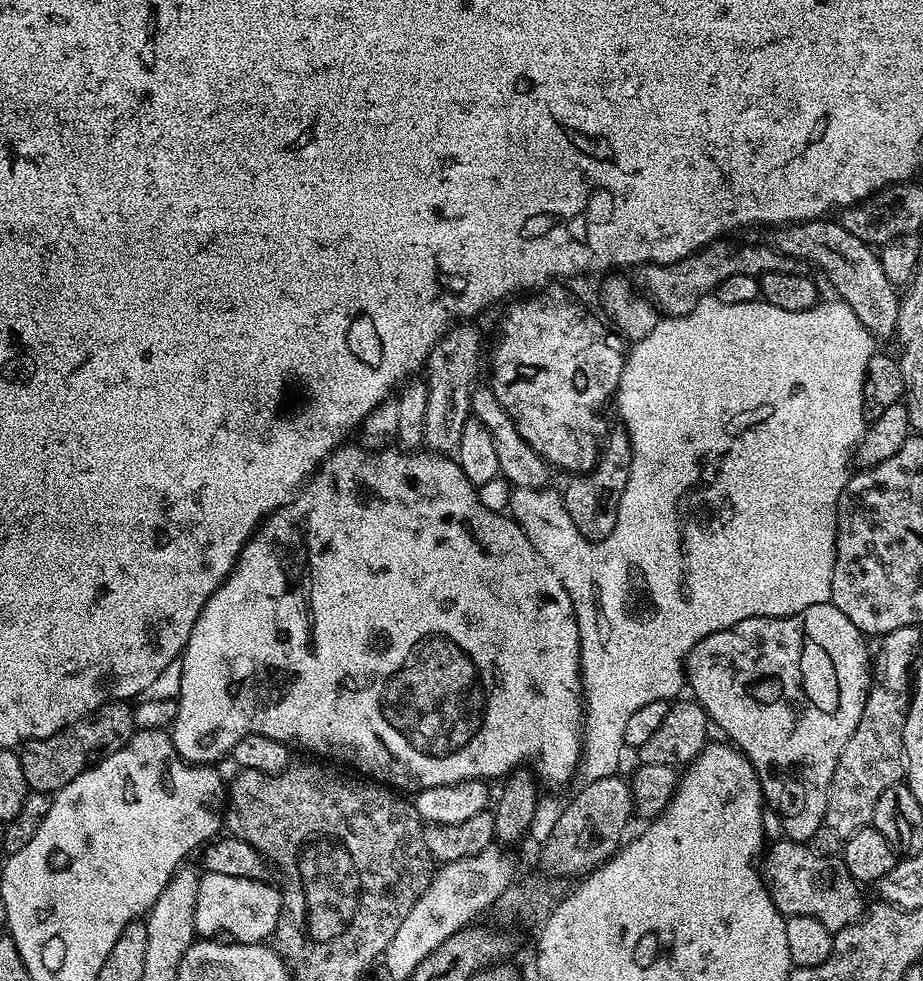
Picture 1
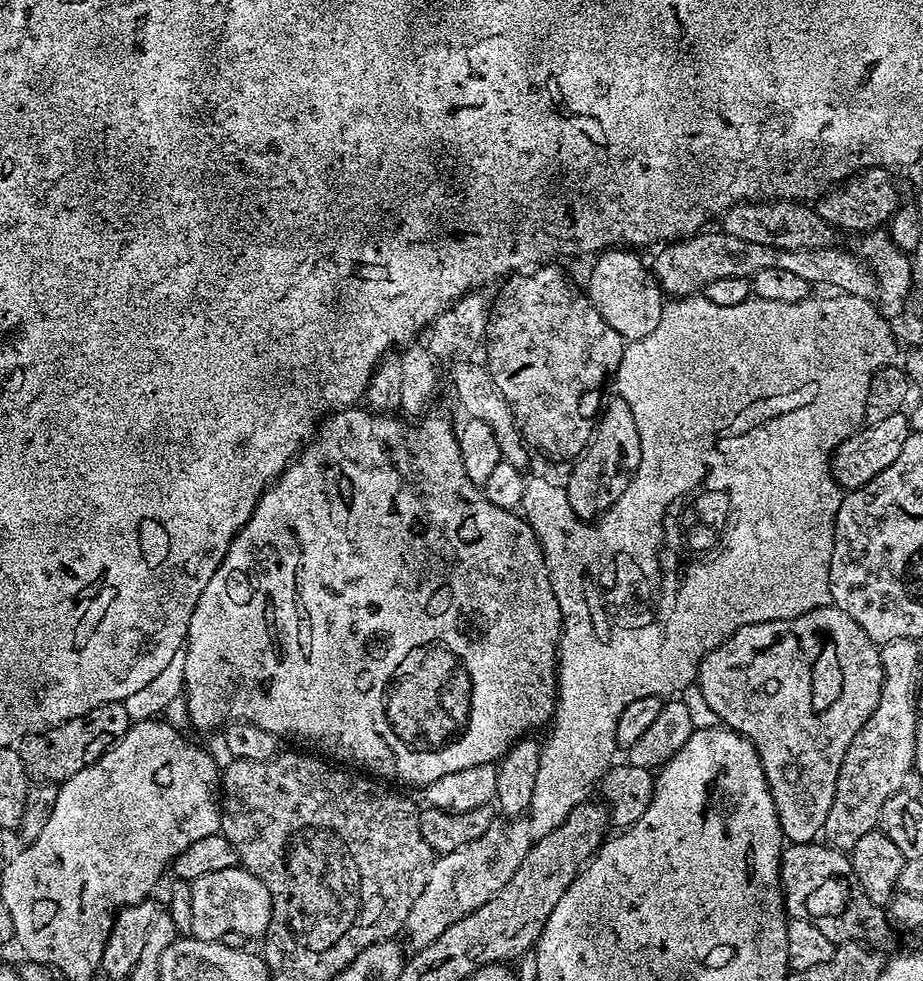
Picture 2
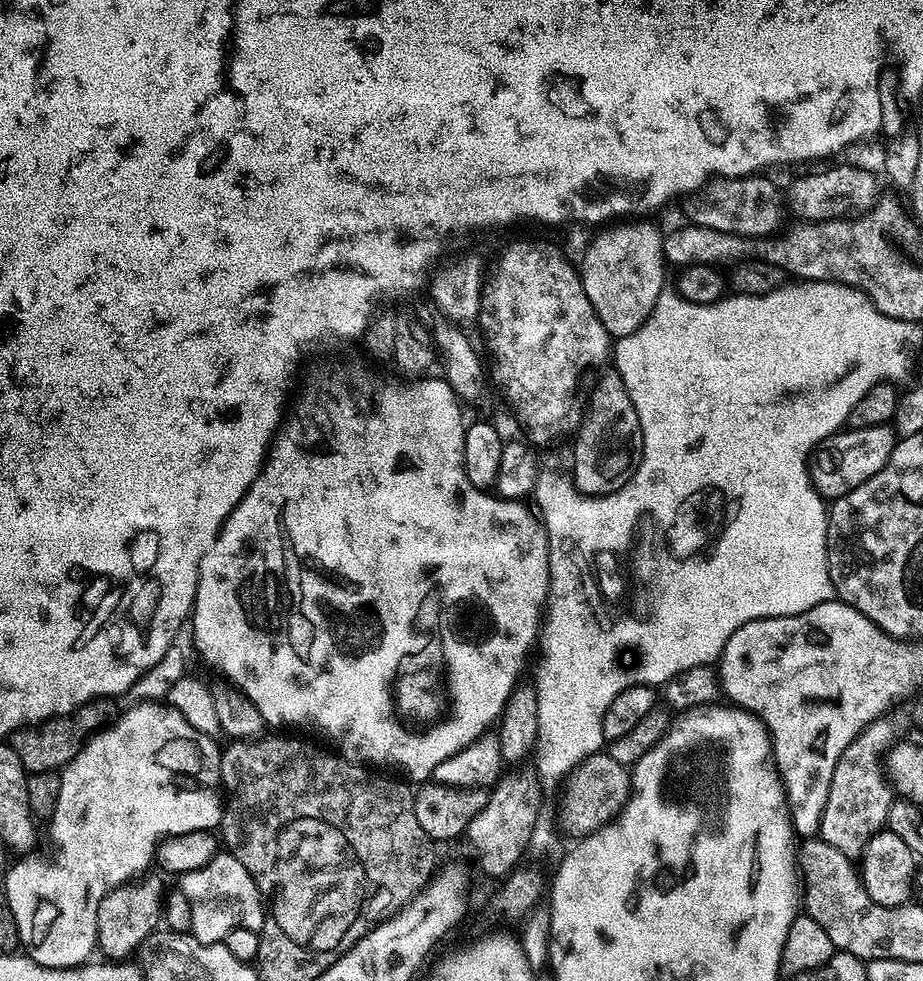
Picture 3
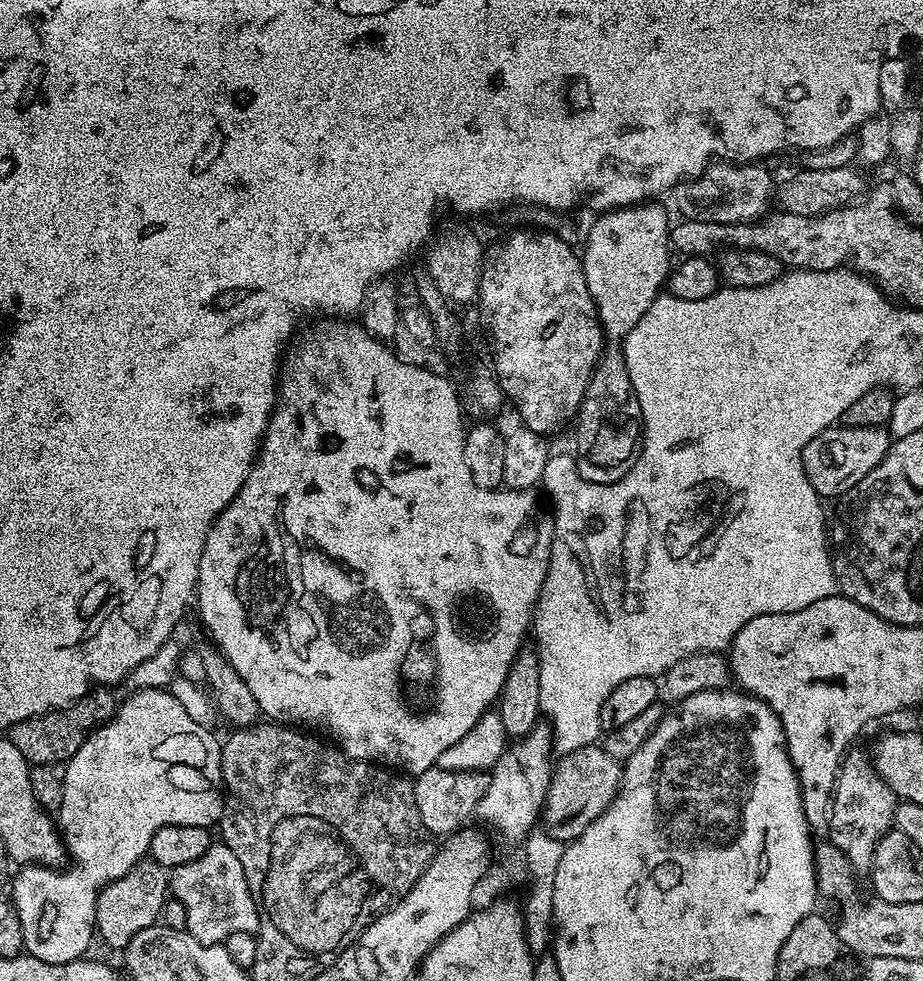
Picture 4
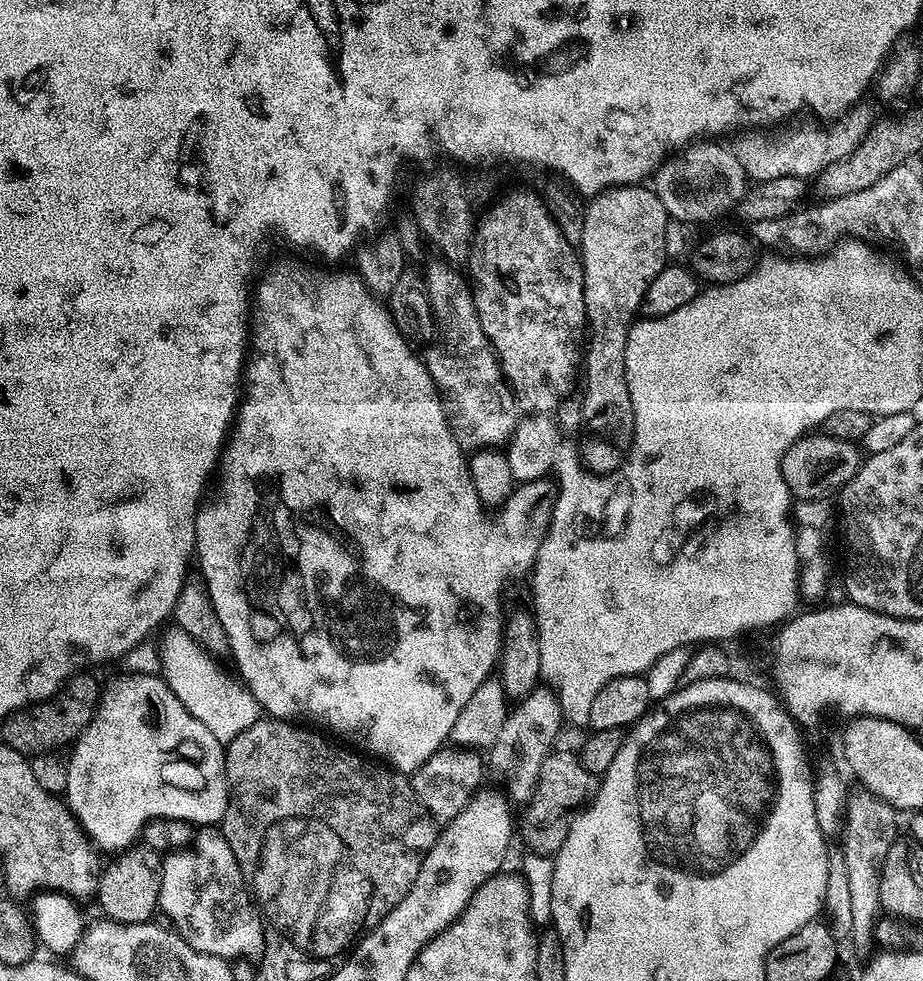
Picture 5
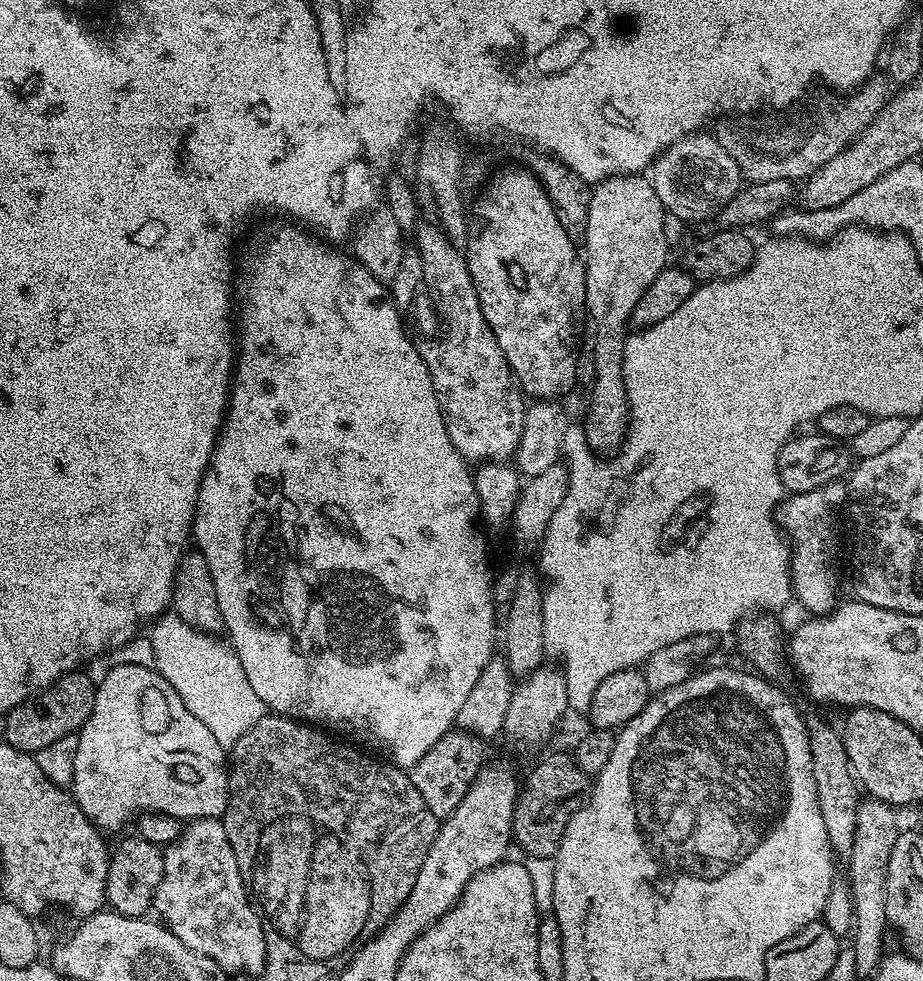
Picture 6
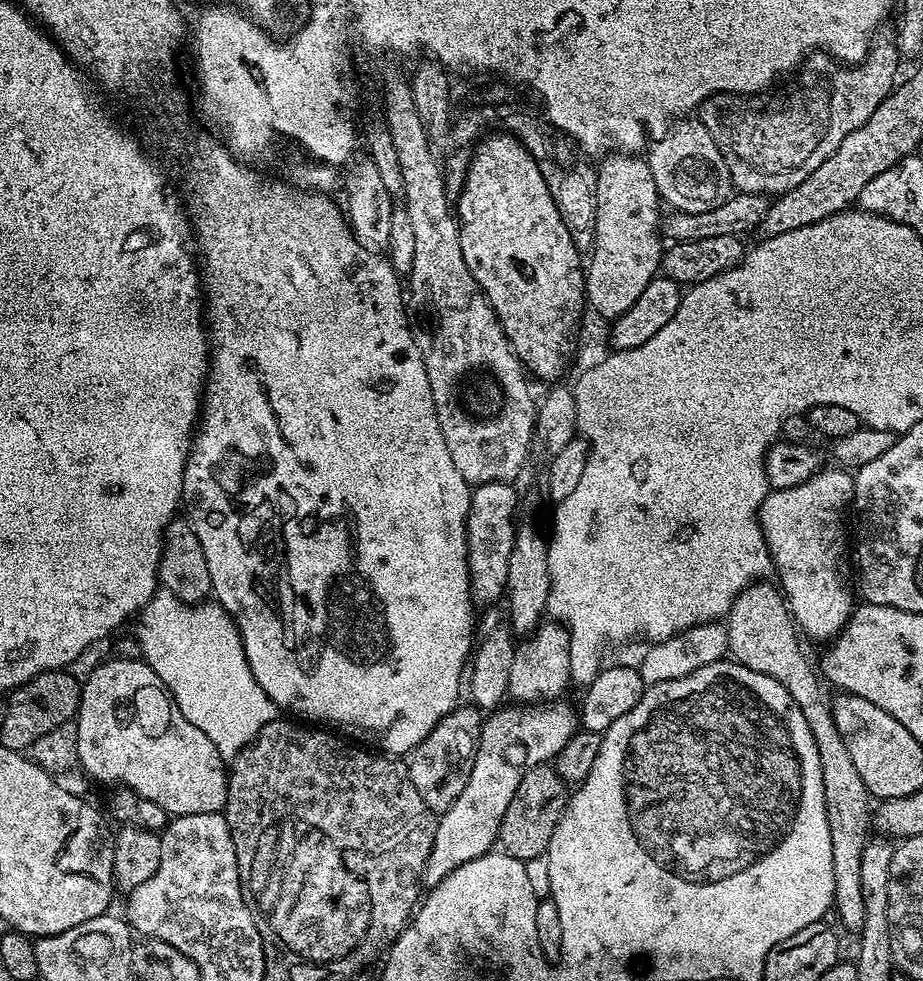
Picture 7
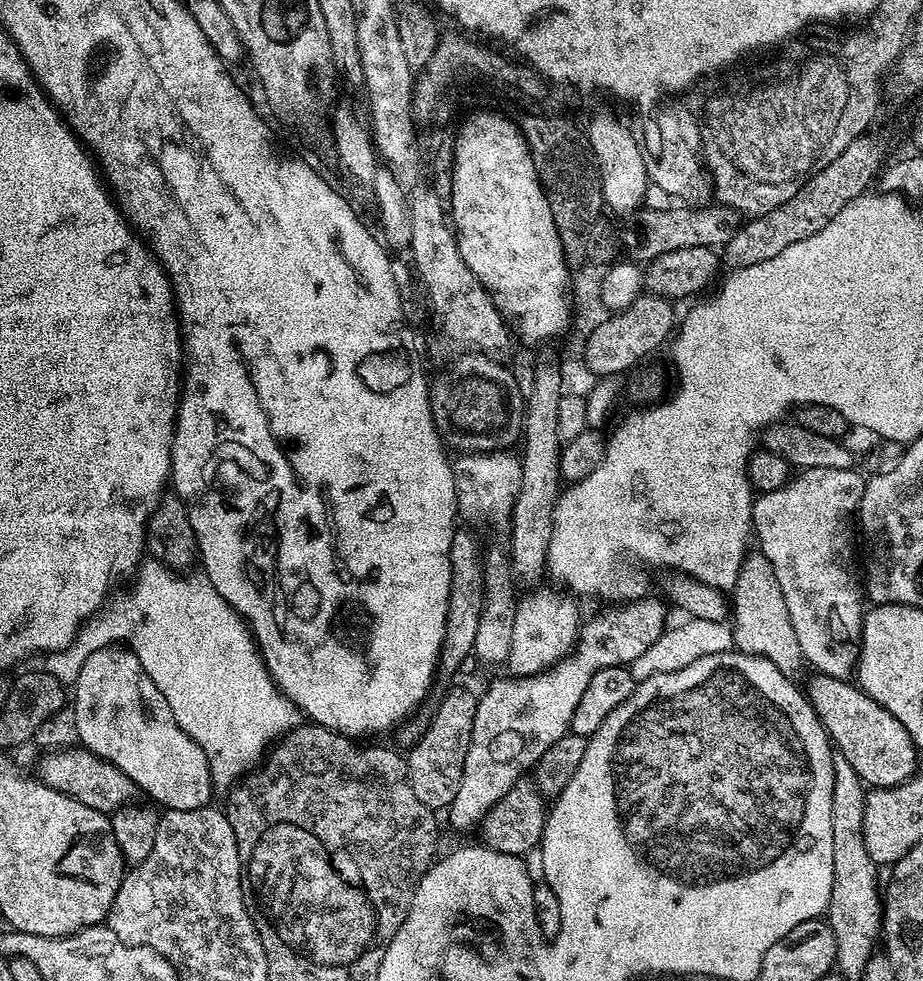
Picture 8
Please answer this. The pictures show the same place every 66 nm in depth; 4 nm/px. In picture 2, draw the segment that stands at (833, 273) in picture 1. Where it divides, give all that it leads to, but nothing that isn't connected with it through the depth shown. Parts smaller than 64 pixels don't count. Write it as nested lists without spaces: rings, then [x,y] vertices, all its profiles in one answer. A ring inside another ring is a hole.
[[[774,199],[767,202],[735,204],[723,213],[722,231],[746,242],[759,242],[762,246],[774,246],[782,250],[826,248],[833,243],[834,229],[816,212],[815,207],[795,200]]]

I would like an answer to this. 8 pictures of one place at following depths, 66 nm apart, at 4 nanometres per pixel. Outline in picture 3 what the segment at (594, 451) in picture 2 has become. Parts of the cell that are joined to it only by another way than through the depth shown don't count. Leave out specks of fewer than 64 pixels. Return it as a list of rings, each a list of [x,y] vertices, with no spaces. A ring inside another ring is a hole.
[[[614,370],[596,384],[592,397],[587,397],[584,419],[575,433],[576,445],[572,448],[572,472],[570,479],[584,496],[605,496],[618,491],[638,470],[642,450],[642,426],[638,422],[638,410],[630,402],[630,394],[622,378]]]

